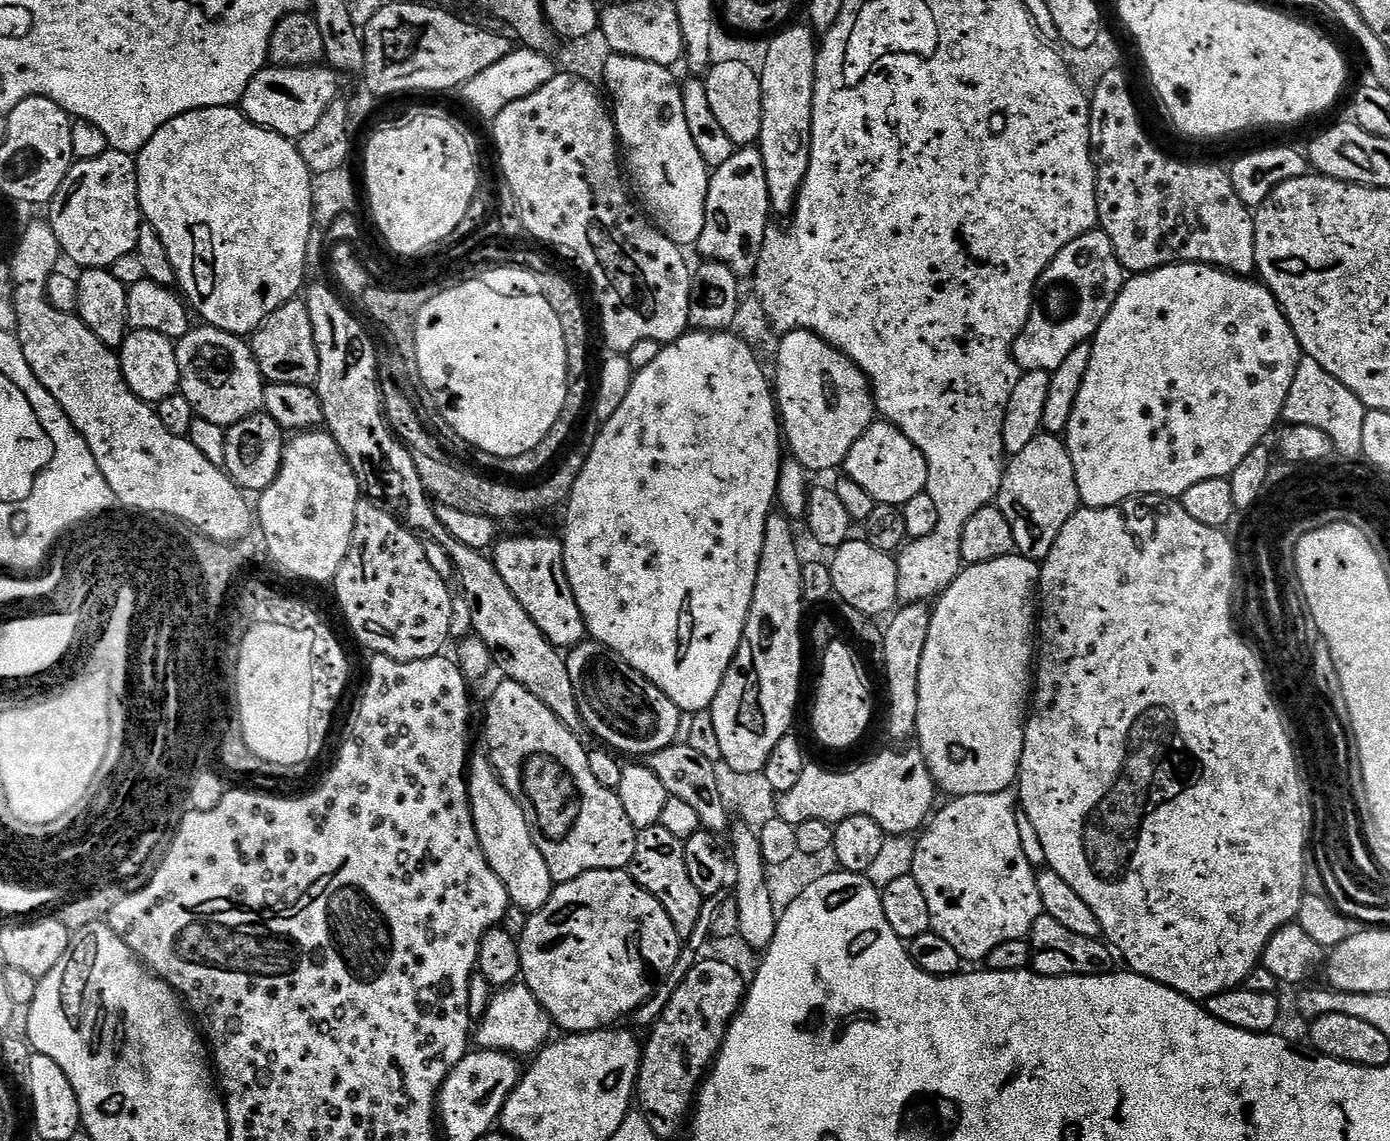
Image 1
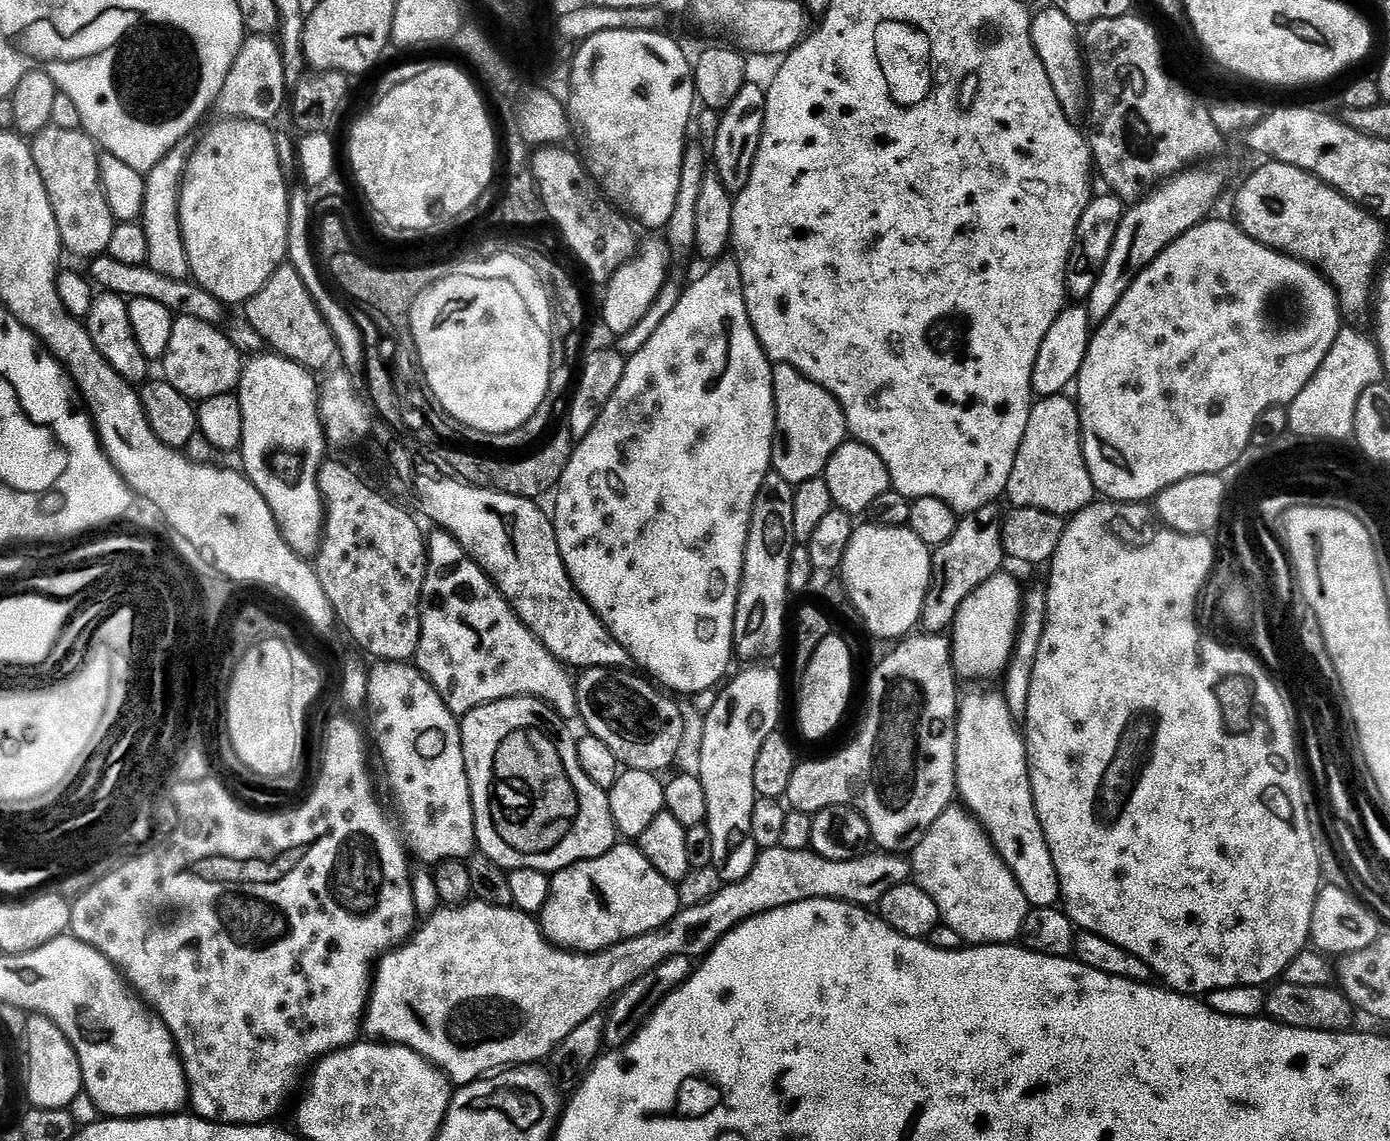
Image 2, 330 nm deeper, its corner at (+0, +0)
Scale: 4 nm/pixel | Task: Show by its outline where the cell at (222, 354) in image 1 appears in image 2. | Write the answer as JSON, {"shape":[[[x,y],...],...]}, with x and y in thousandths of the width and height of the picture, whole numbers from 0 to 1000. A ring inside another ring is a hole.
{"shape":[[[127,276],[124,282],[122,303],[117,316],[117,332],[139,352],[146,352],[155,347],[165,346],[172,337],[174,323],[173,309],[167,298],[155,284]]]}

